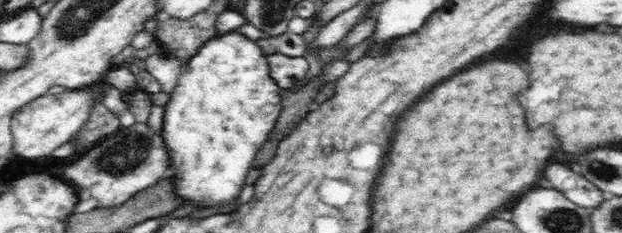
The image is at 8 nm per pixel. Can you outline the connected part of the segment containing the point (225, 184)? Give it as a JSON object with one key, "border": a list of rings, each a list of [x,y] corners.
{"border":[[[227,31],[220,33],[207,39],[207,41],[199,47],[194,56],[191,56],[187,63],[183,65],[181,75],[179,75],[176,81],[177,86],[170,94],[170,100],[164,105],[164,122],[161,129],[161,134],[164,137],[165,149],[169,149],[168,155],[171,155],[171,161],[173,161],[173,167],[177,169],[175,171],[175,177],[177,177],[177,195],[183,197],[185,201],[189,203],[195,203],[199,207],[211,207],[211,205],[221,205],[221,203],[227,203],[231,199],[235,199],[241,191],[241,185],[245,183],[245,177],[247,177],[247,169],[251,169],[251,163],[253,163],[253,153],[257,153],[257,149],[265,143],[265,139],[269,137],[271,129],[275,127],[275,121],[279,117],[279,111],[281,111],[281,94],[283,89],[271,79],[269,75],[269,65],[267,65],[267,57],[261,51],[261,47],[257,42],[244,34],[235,33],[235,31]]]}

